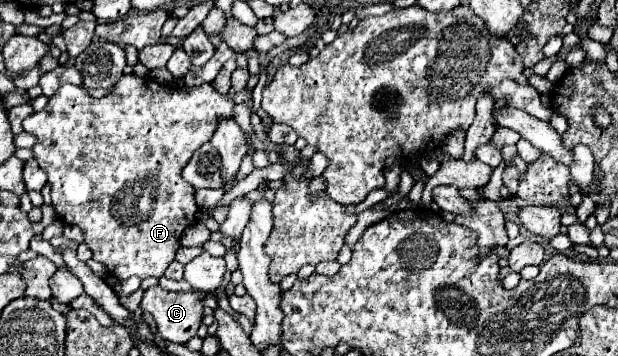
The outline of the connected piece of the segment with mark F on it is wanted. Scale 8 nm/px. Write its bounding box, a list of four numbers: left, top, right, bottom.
[22,74,234,280]

